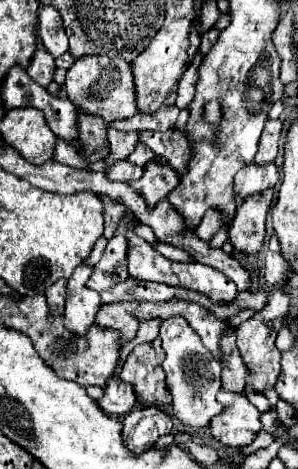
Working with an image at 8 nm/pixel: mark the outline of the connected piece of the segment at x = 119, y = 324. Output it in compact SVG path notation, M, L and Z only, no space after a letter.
M115 302L115 304L105 304L101 306L97 318L95 318L95 326L99 328L107 328L107 330L115 330L121 334L121 346L129 340L135 338L139 322L133 320L133 316L129 316L131 308L137 308L139 302Z

